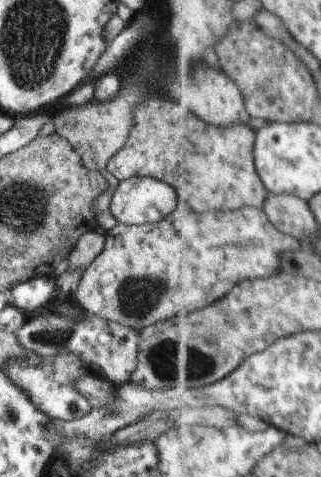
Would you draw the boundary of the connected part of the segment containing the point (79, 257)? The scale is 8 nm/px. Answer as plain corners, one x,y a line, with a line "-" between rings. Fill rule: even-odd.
99,225
94,230
88,230
77,240
75,247
69,254
68,266
72,270
86,270
92,260
98,256
105,245
105,230

